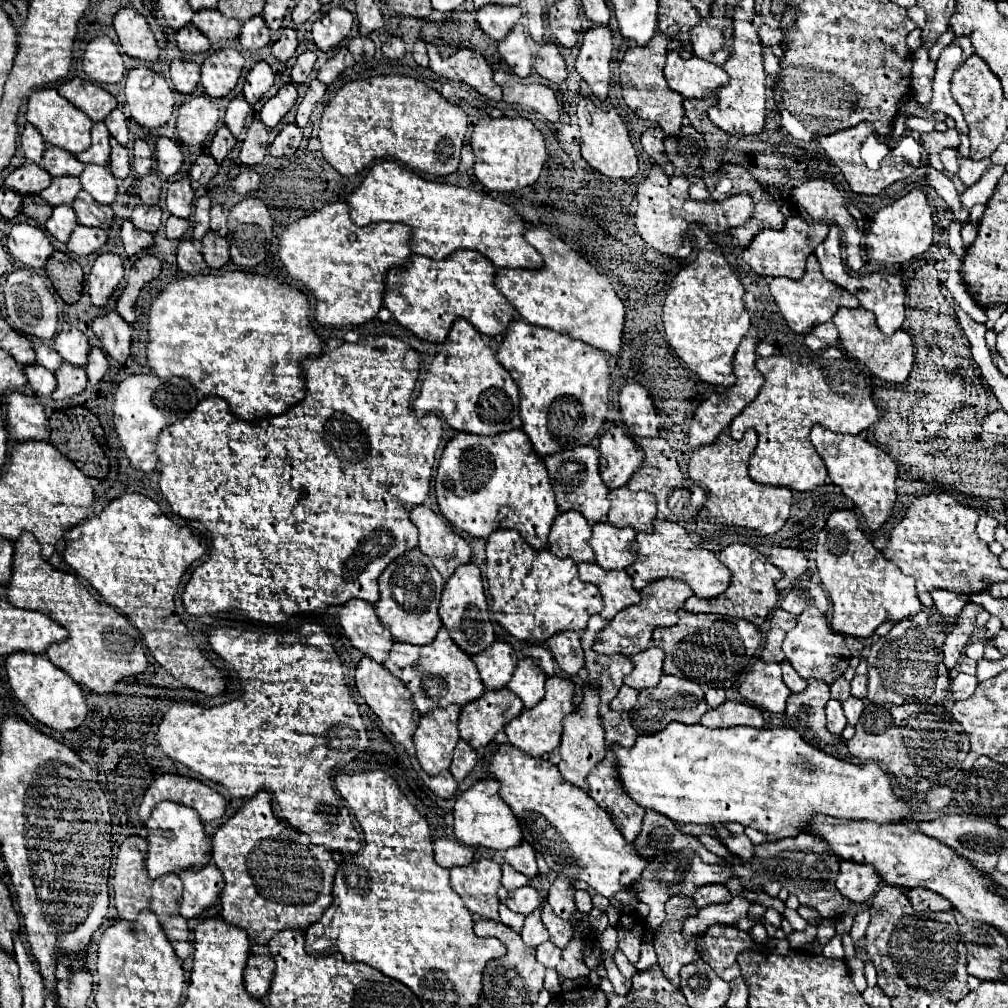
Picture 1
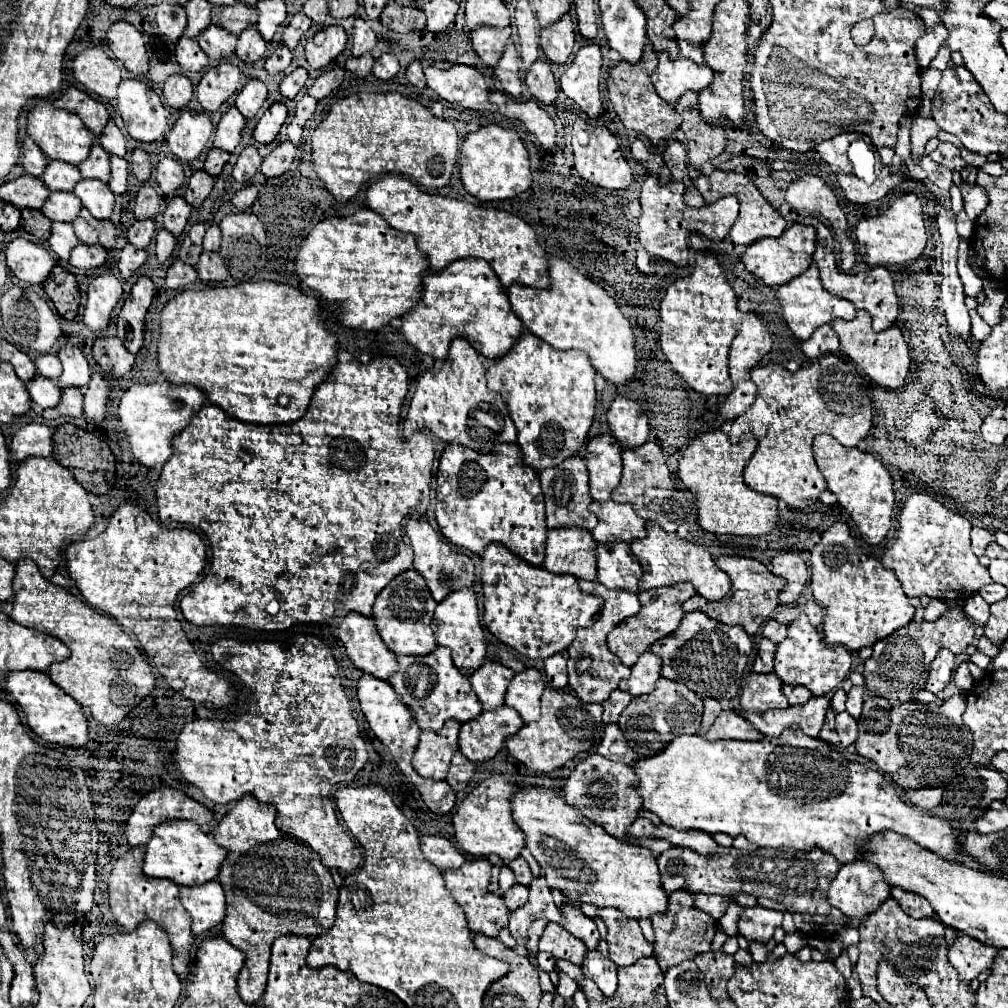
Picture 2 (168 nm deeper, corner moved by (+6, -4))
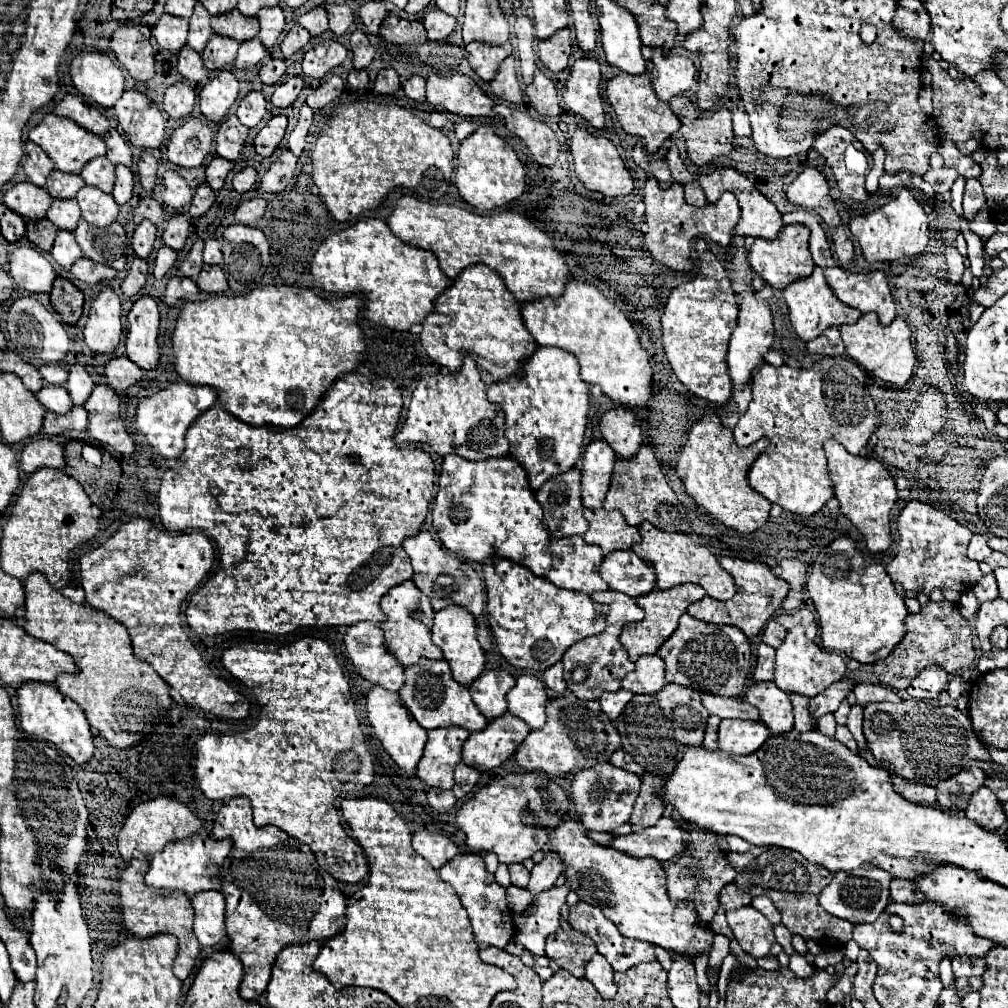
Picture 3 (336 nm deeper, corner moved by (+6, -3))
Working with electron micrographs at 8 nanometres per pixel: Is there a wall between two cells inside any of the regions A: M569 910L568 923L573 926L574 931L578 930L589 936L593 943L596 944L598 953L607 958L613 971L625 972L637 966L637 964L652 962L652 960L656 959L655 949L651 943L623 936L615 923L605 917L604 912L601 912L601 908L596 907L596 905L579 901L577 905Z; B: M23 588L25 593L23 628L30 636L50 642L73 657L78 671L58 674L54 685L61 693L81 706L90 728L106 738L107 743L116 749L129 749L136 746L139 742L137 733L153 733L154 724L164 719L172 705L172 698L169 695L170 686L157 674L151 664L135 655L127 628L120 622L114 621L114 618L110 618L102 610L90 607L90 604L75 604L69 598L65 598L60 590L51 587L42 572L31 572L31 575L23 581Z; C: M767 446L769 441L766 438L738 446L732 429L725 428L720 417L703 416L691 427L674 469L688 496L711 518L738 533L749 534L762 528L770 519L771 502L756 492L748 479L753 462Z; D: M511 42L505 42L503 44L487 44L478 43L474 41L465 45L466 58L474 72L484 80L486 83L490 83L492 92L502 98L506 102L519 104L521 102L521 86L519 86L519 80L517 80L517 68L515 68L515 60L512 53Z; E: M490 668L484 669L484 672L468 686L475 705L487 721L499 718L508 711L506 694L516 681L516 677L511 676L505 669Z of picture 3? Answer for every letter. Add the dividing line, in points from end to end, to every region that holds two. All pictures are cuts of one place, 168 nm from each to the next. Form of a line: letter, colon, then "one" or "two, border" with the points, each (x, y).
A: one
B: one
C: one
D: two, border (509, 55), (498, 65), (497, 71), (490, 82)
E: one

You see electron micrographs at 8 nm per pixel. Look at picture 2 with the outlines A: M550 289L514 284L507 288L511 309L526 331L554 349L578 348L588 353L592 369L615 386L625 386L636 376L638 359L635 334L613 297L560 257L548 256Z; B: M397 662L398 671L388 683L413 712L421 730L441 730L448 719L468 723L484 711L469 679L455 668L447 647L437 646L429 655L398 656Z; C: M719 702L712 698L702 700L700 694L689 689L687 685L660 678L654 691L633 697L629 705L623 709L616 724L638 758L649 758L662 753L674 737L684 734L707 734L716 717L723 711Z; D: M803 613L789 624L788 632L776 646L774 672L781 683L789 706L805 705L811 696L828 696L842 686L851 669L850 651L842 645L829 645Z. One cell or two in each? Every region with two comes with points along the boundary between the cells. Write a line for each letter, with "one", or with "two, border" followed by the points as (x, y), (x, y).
A: one
B: one
C: two, border (704, 700), (701, 717), (698, 733)
D: two, border (783, 684), (802, 685), (812, 695)

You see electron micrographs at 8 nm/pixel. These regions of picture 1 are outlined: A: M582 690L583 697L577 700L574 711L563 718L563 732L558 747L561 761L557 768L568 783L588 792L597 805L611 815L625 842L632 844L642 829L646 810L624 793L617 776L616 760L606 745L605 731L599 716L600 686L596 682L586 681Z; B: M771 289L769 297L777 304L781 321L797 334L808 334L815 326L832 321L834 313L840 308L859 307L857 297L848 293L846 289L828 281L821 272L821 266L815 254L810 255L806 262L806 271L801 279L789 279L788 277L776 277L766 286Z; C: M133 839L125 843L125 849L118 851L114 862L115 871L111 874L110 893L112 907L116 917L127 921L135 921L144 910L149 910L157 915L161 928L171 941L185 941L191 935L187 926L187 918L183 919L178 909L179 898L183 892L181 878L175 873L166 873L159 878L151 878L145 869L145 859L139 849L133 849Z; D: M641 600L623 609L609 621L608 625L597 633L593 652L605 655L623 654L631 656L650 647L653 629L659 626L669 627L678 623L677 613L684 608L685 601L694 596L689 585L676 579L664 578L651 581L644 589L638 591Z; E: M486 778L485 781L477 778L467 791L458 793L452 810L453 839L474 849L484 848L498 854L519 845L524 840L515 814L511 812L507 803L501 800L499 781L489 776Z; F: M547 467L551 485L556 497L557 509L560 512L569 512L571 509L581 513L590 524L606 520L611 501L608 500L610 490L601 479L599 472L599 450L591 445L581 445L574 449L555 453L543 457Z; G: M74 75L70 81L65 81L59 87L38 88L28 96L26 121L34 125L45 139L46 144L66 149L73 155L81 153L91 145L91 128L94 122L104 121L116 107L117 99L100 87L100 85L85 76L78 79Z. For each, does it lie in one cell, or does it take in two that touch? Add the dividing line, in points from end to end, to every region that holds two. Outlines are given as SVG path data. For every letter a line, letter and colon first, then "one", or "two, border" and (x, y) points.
A: two, border (609, 751), (586, 777), (588, 791)
B: one
C: one
D: one
E: one
F: one
G: two, border (56, 88), (60, 94), (79, 108), (93, 122)

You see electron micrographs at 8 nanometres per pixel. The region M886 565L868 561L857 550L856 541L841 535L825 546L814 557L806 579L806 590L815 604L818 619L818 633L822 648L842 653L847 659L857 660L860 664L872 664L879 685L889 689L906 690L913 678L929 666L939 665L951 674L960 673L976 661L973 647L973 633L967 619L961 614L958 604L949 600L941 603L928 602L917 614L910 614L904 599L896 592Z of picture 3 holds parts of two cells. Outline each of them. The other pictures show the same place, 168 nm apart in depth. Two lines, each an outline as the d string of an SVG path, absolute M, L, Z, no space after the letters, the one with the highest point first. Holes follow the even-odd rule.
M838 536L820 550L809 569L806 590L817 611L822 648L854 658L861 665L887 658L905 636L905 618L910 614L893 584L886 565L868 561L849 536Z
M949 600L941 603L928 602L917 614L908 614L905 618L906 633L887 655L887 658L873 662L873 672L879 685L889 689L906 690L913 678L929 666L939 665L951 674L960 673L976 661L973 647L973 633L967 619L961 614L958 604Z

